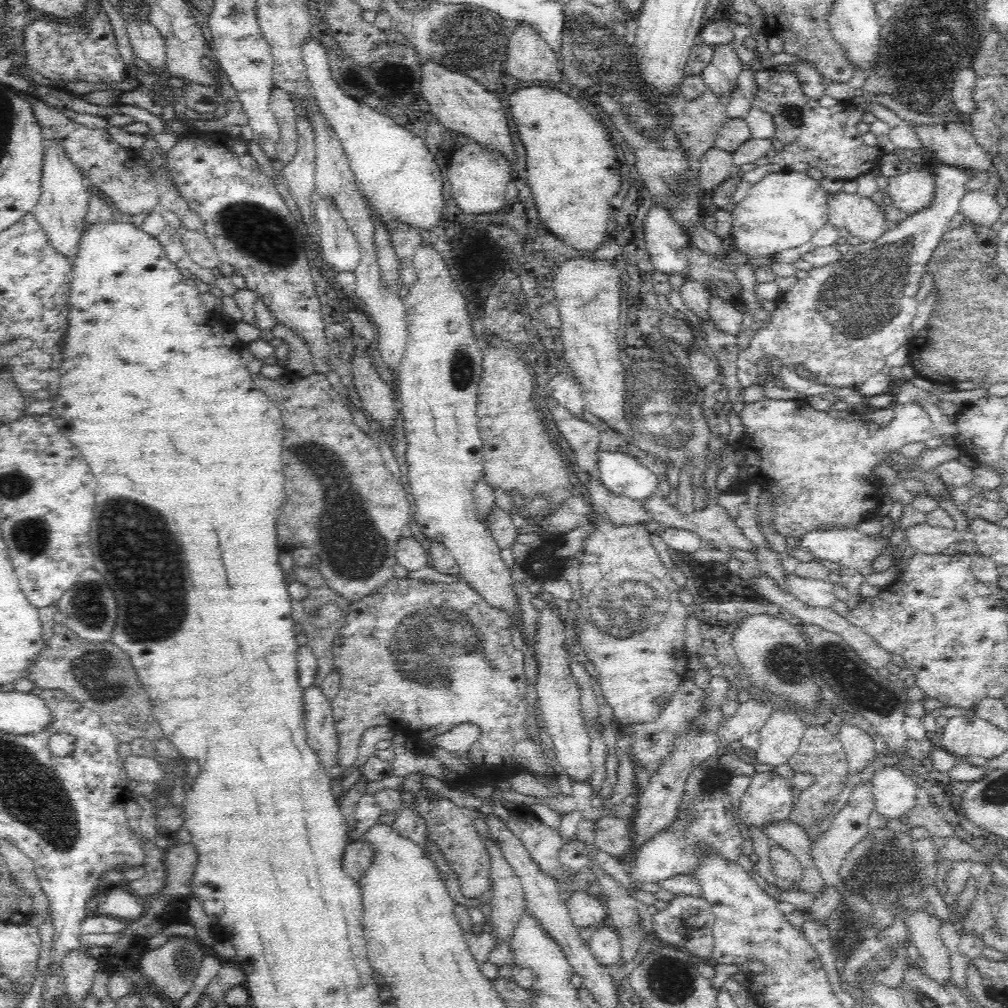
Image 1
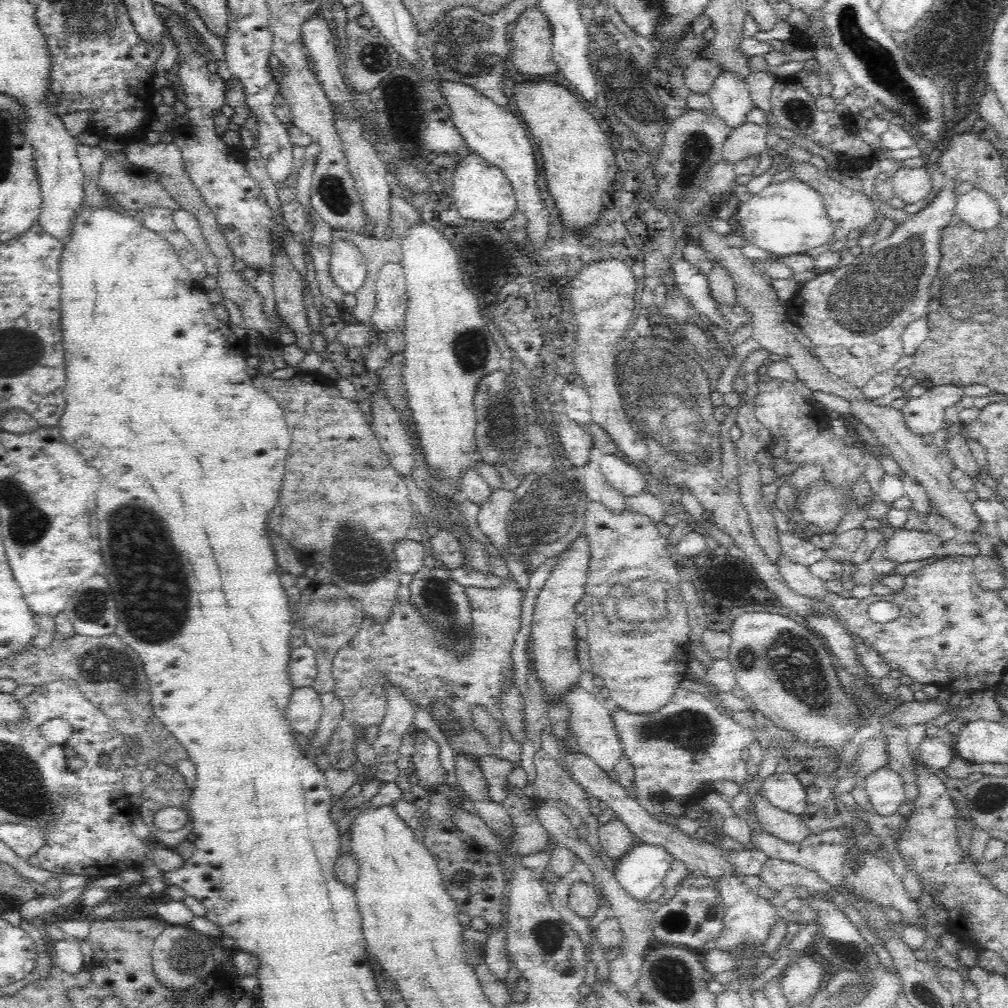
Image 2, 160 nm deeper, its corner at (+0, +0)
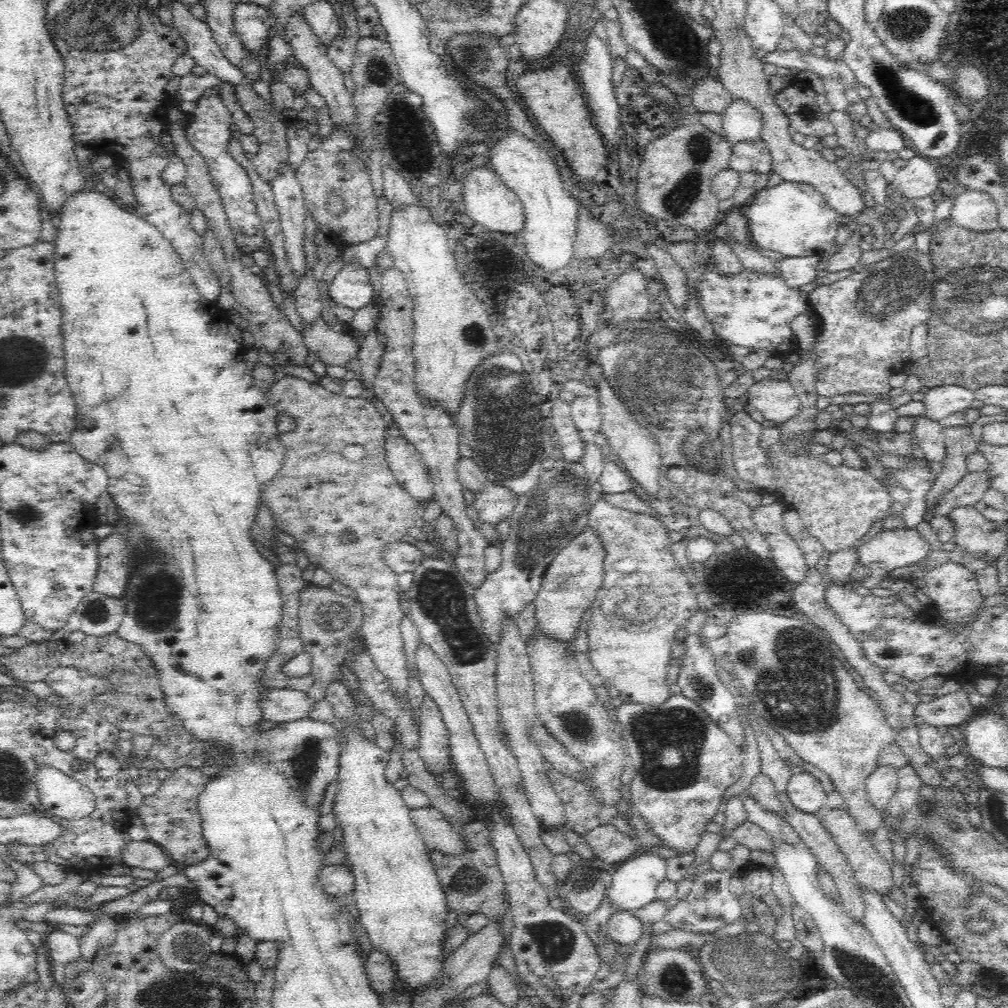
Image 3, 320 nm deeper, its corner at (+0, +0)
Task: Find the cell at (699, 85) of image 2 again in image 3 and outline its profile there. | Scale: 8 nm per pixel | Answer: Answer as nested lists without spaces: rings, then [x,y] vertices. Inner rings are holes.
[[[713,77],[702,79],[695,86],[692,99],[697,113],[714,113],[720,116],[733,101],[721,81]]]

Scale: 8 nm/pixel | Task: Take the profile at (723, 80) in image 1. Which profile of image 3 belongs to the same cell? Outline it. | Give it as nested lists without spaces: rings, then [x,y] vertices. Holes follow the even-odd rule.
[[[733,99],[721,117],[727,142],[731,145],[762,140],[763,116],[750,105]]]

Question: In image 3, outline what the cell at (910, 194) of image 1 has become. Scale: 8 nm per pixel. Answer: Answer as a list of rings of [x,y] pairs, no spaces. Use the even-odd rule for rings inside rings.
[[[915,156],[894,178],[895,191],[906,198],[937,197],[941,172],[925,157]]]

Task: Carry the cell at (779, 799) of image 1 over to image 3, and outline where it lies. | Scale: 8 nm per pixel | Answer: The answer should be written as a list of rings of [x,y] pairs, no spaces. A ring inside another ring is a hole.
[[[803,771],[788,781],[787,795],[793,806],[802,812],[820,813],[826,807],[827,793],[822,782],[810,772]]]

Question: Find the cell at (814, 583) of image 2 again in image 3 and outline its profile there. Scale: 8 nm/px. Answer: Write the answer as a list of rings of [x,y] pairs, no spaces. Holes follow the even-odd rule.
[[[780,501],[768,506],[760,505],[753,509],[751,520],[768,543],[774,564],[797,585],[804,578],[807,568],[802,550],[785,529],[785,510],[786,504]]]

